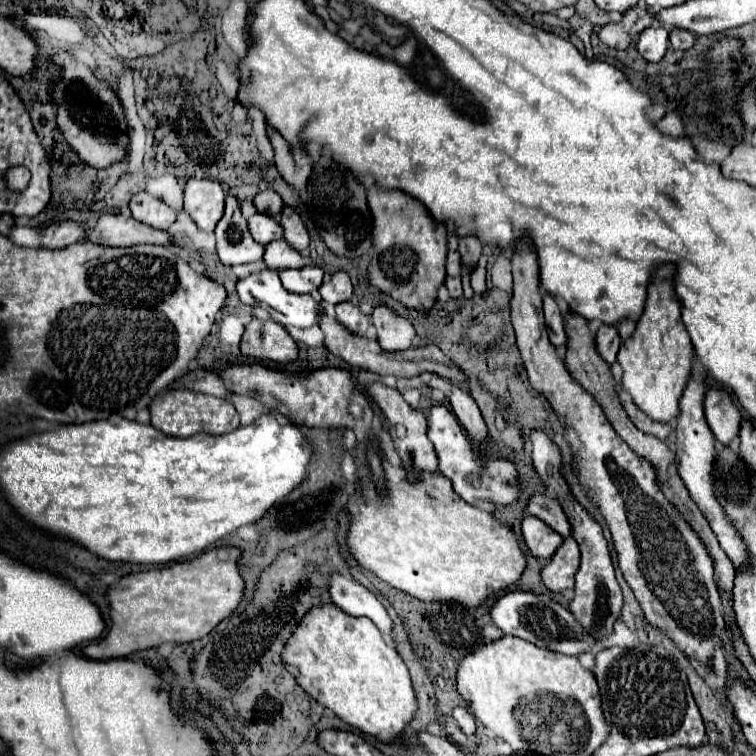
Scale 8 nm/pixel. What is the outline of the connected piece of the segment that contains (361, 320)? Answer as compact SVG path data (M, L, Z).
M340 303L336 307L336 321L340 325L346 325L350 333L358 333L358 335L364 335L368 327L368 317L362 315L352 303Z

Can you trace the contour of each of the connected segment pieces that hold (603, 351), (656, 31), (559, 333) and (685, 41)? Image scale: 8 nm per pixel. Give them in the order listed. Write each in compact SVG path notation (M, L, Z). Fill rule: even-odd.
M602 325L594 337L594 345L596 345L596 351L598 355L608 363L612 365L616 361L616 355L618 355L618 349L620 349L620 337L618 337L618 331L610 325Z
M646 27L638 35L638 51L646 61L660 61L668 49L668 31L664 27Z
M552 295L544 297L544 317L546 317L546 327L548 327L548 337L554 347L566 347L568 335L564 329L564 319L560 315L558 303L554 301Z
M672 29L670 31L670 45L674 49L690 49L694 45L694 33L686 29Z

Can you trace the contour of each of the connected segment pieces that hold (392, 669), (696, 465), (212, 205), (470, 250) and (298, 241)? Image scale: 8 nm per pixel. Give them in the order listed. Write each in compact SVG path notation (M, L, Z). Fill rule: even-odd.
M334 603L318 605L310 609L310 613L306 613L306 617L302 617L302 621L296 625L294 633L286 641L282 659L288 673L294 673L294 679L308 695L334 711L344 723L360 729L366 735L378 737L380 741L396 741L404 725L414 717L416 695L408 669L398 651L384 641L380 629L366 617L350 617L348 613L342 613L342 609L338 609Z
M690 379L684 397L680 401L680 415L678 415L678 427L676 427L676 463L678 463L678 475L682 477L684 485L690 491L690 497L696 501L698 509L702 511L702 515L708 519L712 531L716 533L724 553L730 557L730 561L734 563L734 569L738 573L742 573L742 565L746 565L746 561L750 559L750 553L746 553L746 543L742 541L742 537L738 537L738 531L734 529L734 525L730 525L730 521L726 521L726 513L722 513L722 505L718 505L718 501L714 501L714 479L710 477L710 465L714 465L714 449L716 449L716 439L710 433L710 427L706 425L704 419L704 409L702 409L702 401L704 401L704 385L696 383L694 379Z
M190 179L184 189L184 211L194 219L198 229L214 233L224 213L224 189L210 179Z
M462 237L458 245L460 245L460 263L464 267L474 267L482 255L482 243L476 237Z
M284 207L282 217L280 217L280 225L284 229L284 241L288 241L290 247L294 247L296 251L304 251L308 247L308 243L310 243L308 231L306 231L300 215L294 209Z

